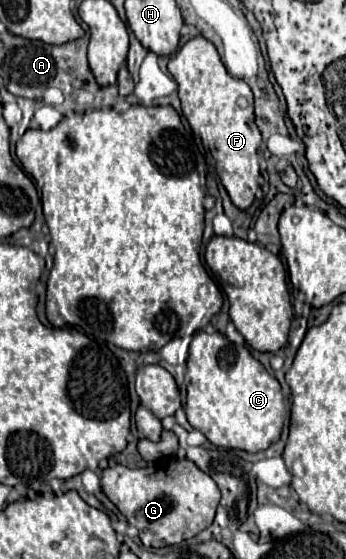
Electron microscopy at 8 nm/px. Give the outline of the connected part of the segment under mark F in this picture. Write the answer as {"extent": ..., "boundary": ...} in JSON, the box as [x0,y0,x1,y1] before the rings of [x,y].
{"extent":[168,37,262,211],"boundary":[[[204,37],[190,39],[170,59],[168,71],[178,83],[178,97],[186,121],[194,134],[200,135],[204,147],[214,157],[216,171],[232,203],[246,211],[254,201],[254,193],[258,191],[258,161],[262,145],[261,133],[254,125],[254,101],[250,87],[242,79],[228,75],[216,47]]]}

